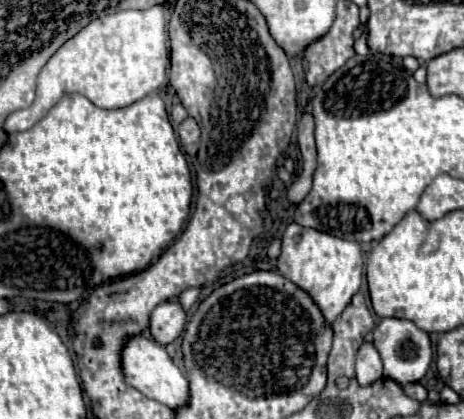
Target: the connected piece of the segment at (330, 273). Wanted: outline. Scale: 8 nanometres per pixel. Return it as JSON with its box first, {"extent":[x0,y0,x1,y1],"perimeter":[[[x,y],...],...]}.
{"extent":[277,223,363,325],"perimeter":[[[291,223],[283,233],[283,247],[277,259],[277,271],[285,279],[293,281],[297,287],[305,289],[305,293],[309,293],[313,301],[317,301],[317,307],[321,309],[325,321],[329,321],[331,325],[361,287],[363,279],[361,247],[355,241],[345,241],[321,233],[317,229],[305,229],[297,223]]]}

